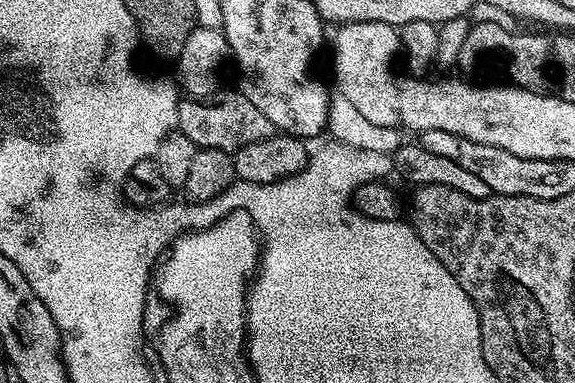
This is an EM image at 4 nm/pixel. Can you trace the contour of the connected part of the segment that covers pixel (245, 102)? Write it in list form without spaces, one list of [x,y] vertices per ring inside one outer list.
[[[225,90],[208,98],[178,99],[175,119],[176,131],[187,134],[198,149],[214,148],[228,154],[239,151],[243,146],[251,146],[251,142],[263,142],[275,134],[271,118],[262,114],[259,106],[254,106],[240,90]]]

